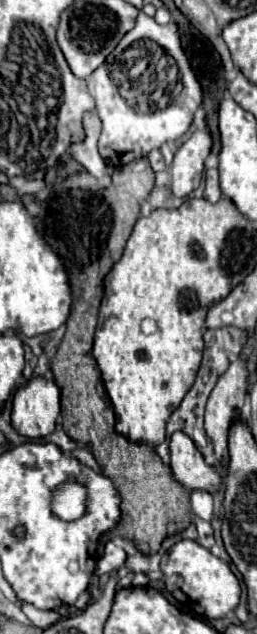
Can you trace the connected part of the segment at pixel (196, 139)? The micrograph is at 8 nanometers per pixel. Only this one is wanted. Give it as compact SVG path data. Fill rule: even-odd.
M209 129L195 131L175 153L171 167L171 189L177 197L191 195L203 177L203 163L211 153L211 133Z

